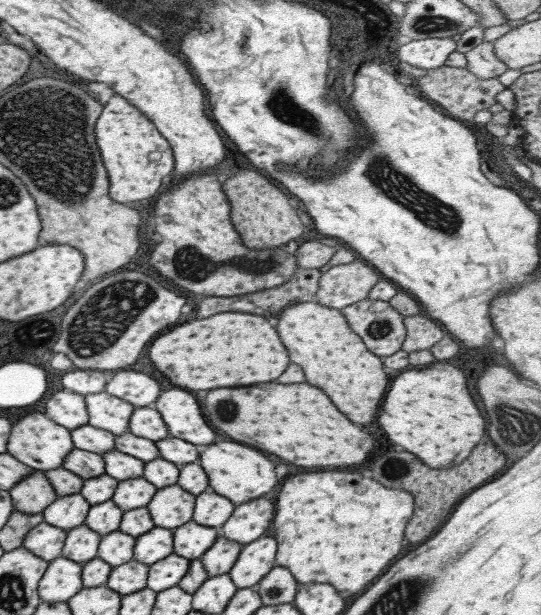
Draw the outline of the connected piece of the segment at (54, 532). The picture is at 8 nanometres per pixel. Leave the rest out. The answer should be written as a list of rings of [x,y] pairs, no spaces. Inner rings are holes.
[[[42,521],[26,534],[23,546],[40,559],[50,562],[61,555],[66,536],[64,529]]]

